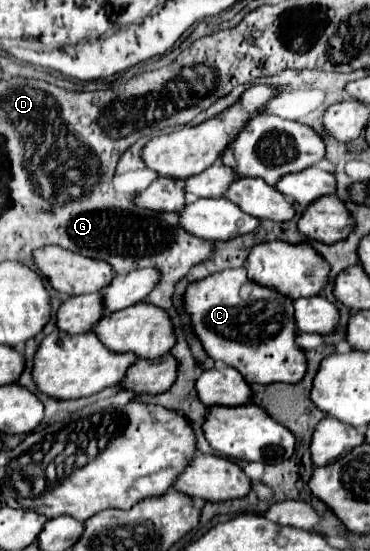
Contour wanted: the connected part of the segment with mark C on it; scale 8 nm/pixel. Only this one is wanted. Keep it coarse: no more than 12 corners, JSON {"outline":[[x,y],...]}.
{"outline":[[247,268],[191,284],[207,354],[249,384],[295,384],[293,300]]}

